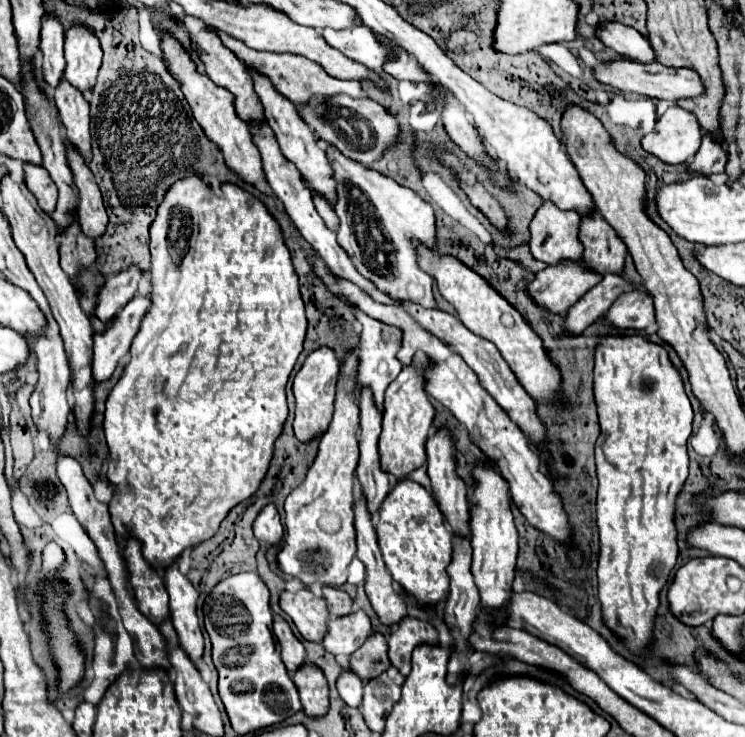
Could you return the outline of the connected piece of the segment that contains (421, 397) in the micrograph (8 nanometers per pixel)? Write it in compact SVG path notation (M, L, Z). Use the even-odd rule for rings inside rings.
M418 352L410 366L402 368L398 378L388 386L384 400L384 422L380 434L380 454L382 466L386 472L394 474L398 480L408 472L426 464L426 440L434 420L434 404L426 392L426 370L432 368L430 358L424 352Z

